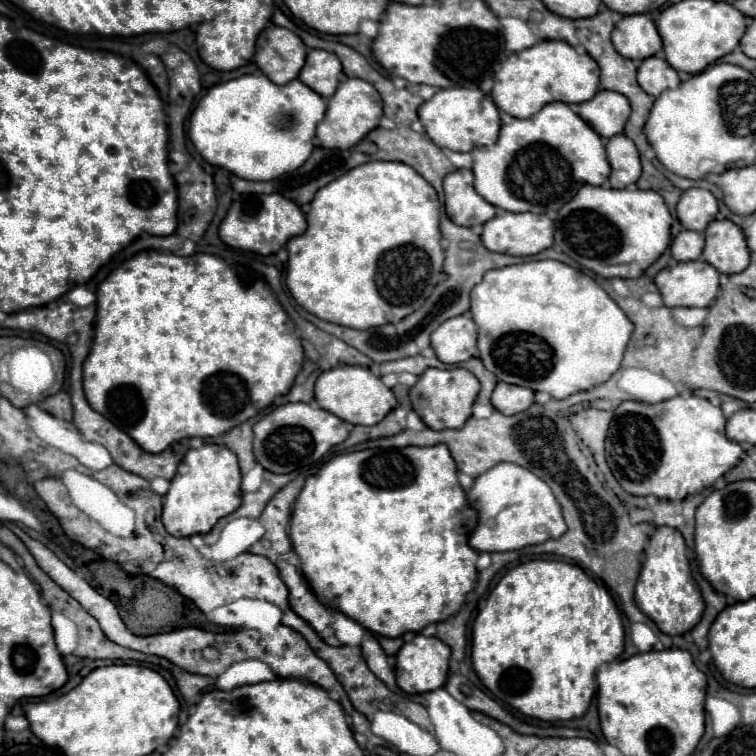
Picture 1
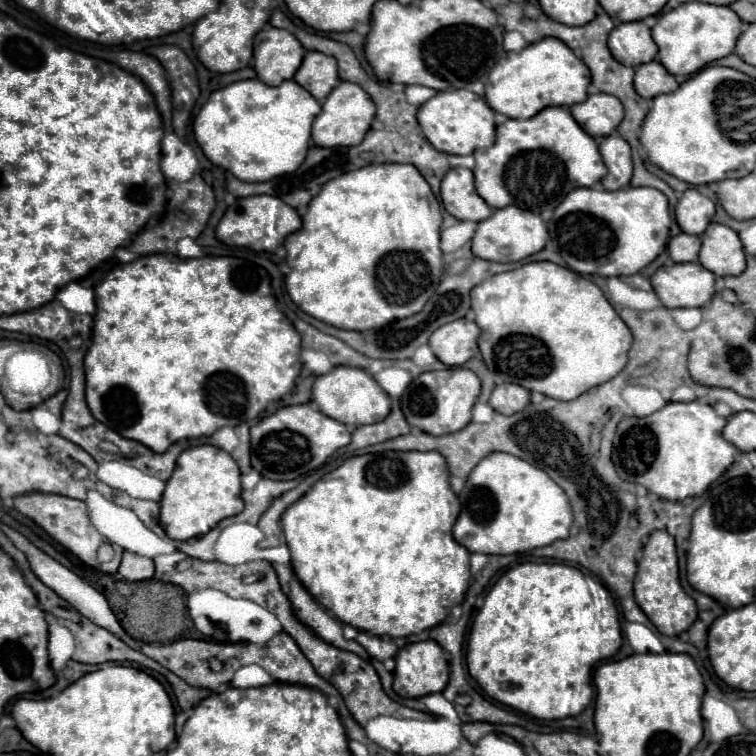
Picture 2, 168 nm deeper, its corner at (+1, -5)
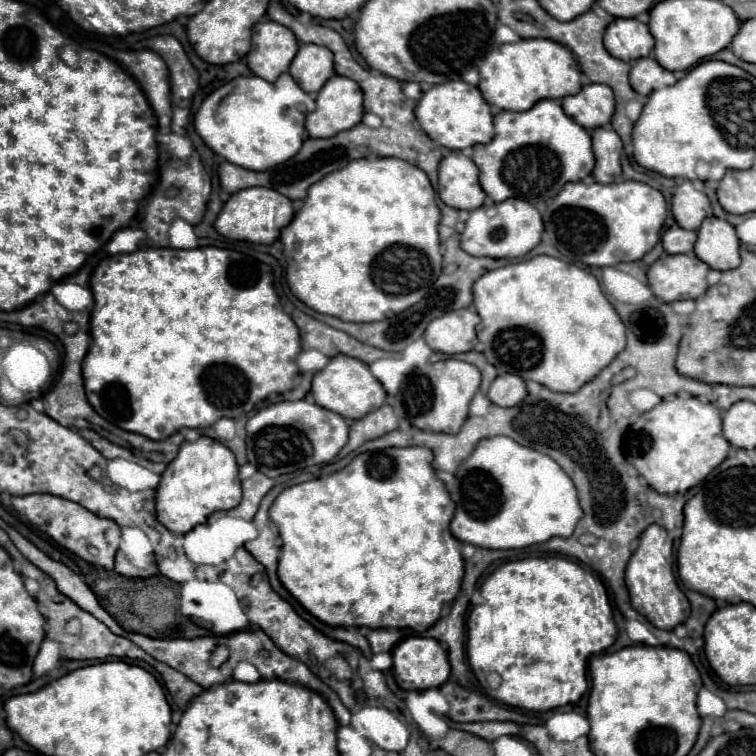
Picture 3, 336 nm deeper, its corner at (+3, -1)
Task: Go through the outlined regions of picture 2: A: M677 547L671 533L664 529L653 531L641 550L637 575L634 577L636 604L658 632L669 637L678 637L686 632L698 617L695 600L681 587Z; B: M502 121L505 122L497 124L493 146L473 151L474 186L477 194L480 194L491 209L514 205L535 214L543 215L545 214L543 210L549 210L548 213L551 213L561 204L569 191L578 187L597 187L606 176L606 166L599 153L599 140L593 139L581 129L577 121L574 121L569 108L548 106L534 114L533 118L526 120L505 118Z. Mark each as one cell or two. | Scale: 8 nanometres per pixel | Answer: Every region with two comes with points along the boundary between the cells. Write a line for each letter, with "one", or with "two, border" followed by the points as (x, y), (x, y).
A: one
B: one

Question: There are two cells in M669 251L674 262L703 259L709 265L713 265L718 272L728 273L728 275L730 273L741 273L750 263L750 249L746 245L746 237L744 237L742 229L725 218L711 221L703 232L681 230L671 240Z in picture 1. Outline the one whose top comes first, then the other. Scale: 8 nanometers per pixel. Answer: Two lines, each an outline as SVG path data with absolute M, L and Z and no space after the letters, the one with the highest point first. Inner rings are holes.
M723 218L711 221L703 231L706 239L701 259L720 273L741 273L750 263L750 249L742 229Z
M681 230L671 240L669 251L674 262L699 260L701 259L705 243L704 232Z

